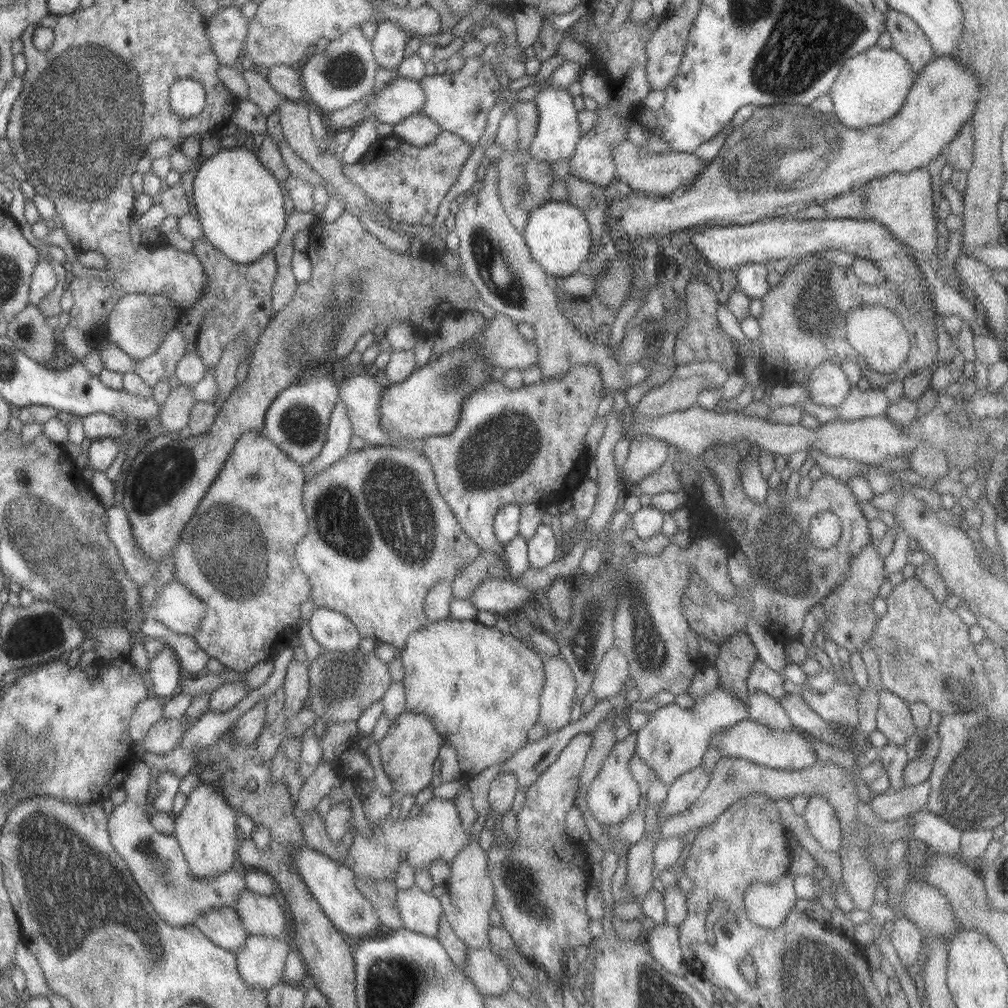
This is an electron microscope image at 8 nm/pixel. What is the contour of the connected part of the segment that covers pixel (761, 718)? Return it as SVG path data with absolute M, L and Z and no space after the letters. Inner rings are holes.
M748 693L746 718L771 730L795 730L781 705L765 693Z

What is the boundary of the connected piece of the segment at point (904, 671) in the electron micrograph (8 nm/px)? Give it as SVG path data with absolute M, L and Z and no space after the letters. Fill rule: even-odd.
M910 577L892 587L884 599L887 608L885 613L876 619L870 634L871 646L880 664L880 686L903 699L907 706L921 702L940 716L961 710L969 711L969 708L975 708L989 700L989 686L985 684L983 664L975 654L967 624L961 621L955 612L937 603L928 591L917 578Z

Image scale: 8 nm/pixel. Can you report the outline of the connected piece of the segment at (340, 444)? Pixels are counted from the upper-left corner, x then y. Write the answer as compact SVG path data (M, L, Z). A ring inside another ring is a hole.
M337 399L330 412L321 451L312 459L310 470L305 474L312 476L342 458L349 451L351 435L351 423L345 405Z

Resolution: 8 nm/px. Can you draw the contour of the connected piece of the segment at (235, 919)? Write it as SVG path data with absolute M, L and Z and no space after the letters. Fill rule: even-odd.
M217 908L199 916L193 924L211 944L234 953L245 943L247 932L233 908Z

